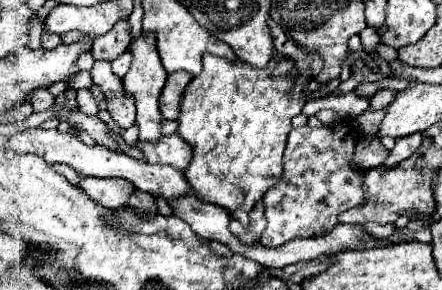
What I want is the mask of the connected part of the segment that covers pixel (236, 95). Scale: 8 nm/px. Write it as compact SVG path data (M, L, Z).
M204 54L204 70L200 76L192 78L190 86L182 94L180 114L178 114L178 136L192 146L192 160L184 170L184 178L192 182L192 190L202 202L222 206L232 218L248 224L248 212L252 206L272 188L282 174L282 154L286 138L292 130L290 120L302 112L304 106L304 82L310 72L296 72L292 76L272 76L272 66L266 70L248 66L244 62L228 64L224 58L214 54Z

